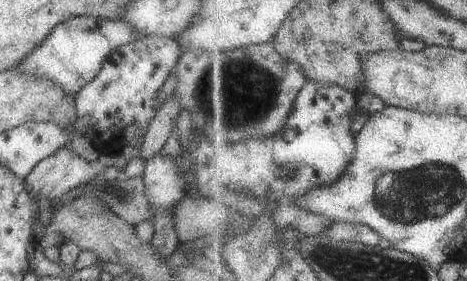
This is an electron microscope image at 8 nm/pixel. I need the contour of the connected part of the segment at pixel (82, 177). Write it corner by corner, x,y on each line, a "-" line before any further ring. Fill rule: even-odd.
66,146
33,167
25,176
26,189
30,195
38,197
35,200
58,201
76,186
91,183
102,174
101,170
98,163
79,158
70,146

